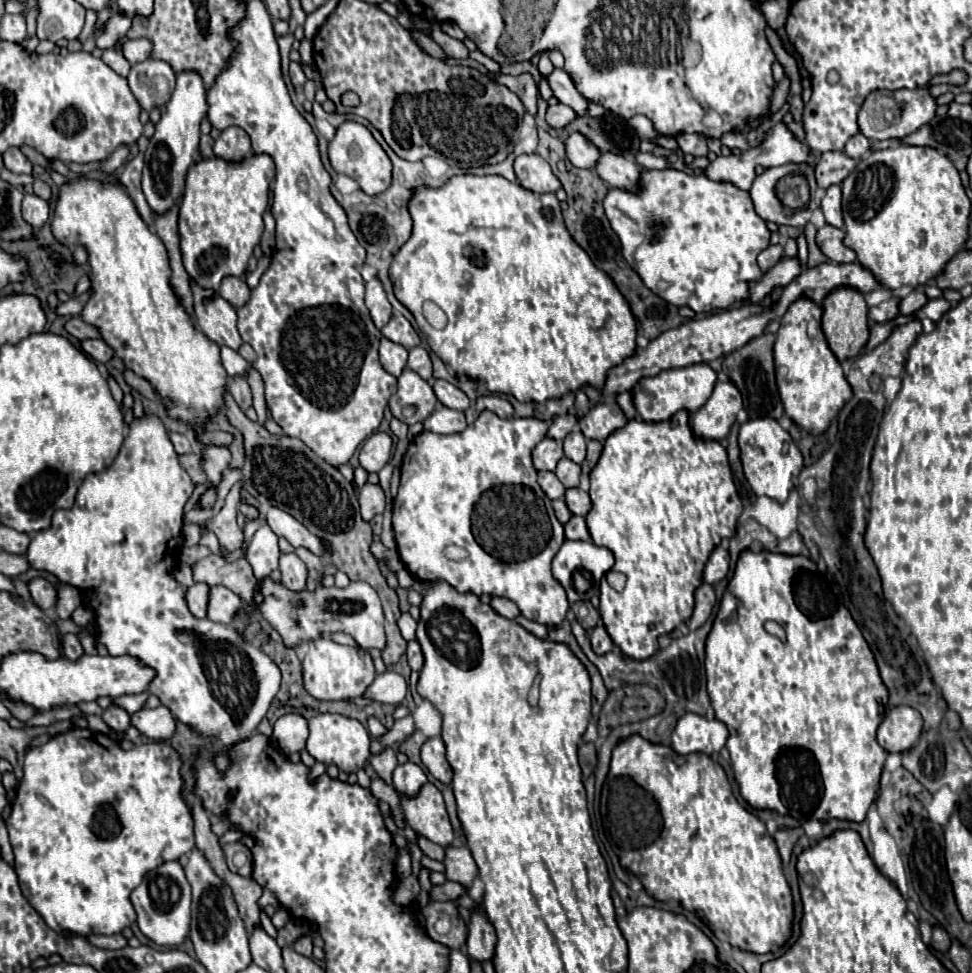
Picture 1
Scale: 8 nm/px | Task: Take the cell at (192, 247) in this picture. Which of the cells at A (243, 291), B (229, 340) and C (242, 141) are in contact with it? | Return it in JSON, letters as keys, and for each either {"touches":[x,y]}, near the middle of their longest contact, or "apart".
{"A":{"touches":[224,278]},"B":{"touches":[199,288]},"C":{"touches":[231,162]}}

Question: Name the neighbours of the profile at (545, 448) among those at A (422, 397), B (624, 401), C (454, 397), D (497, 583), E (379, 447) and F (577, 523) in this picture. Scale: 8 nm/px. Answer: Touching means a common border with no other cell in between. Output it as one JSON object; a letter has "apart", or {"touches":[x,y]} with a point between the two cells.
{"A":"apart","B":"apart","C":"apart","D":{"touches":[531,463]},"E":"apart","F":"apart"}

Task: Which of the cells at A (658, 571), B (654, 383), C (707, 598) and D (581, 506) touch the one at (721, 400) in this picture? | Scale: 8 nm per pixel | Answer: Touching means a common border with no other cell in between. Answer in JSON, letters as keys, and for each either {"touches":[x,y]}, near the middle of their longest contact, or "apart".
{"A":{"touches":[701,437]},"B":{"touches":[708,398]},"C":"apart","D":"apart"}

